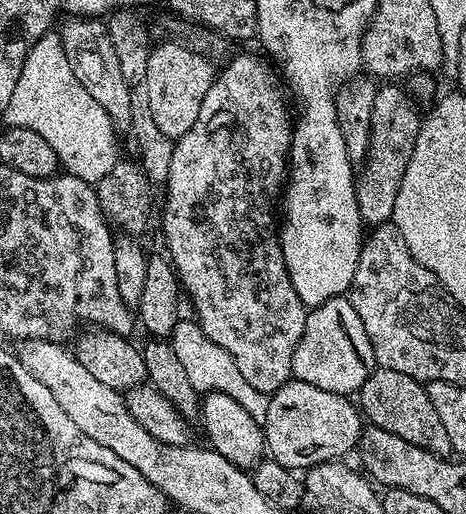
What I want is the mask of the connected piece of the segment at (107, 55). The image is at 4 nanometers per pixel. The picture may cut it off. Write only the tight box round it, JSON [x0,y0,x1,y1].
[59,17,130,129]

